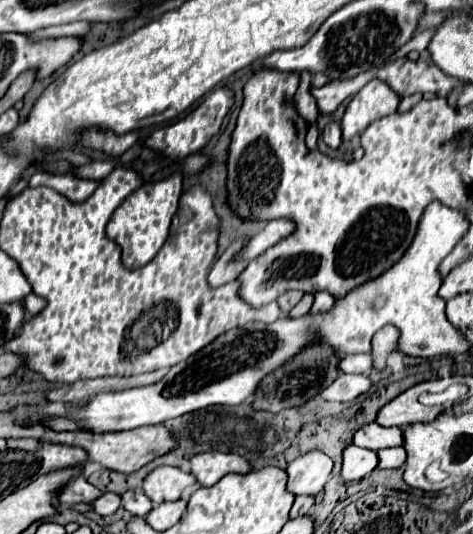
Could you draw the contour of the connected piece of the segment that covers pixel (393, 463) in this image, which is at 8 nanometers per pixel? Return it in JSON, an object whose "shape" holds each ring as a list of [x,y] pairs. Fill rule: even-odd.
{"shape":[[[403,447],[379,451],[379,469],[399,469],[403,463],[405,463],[405,449]]]}

